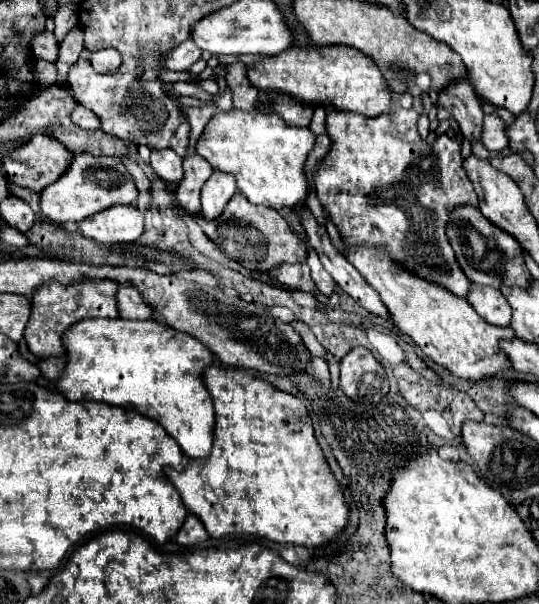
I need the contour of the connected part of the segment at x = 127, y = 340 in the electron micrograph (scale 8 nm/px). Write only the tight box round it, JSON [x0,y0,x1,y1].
[55,319,215,459]

